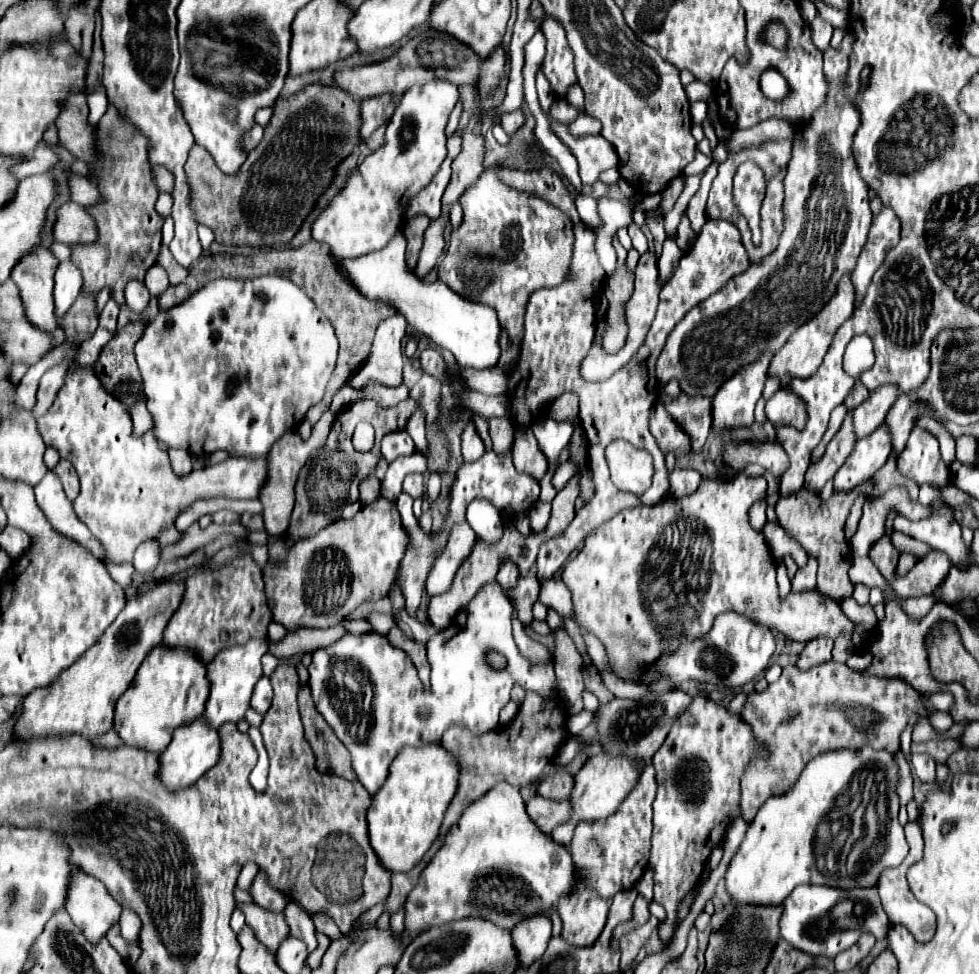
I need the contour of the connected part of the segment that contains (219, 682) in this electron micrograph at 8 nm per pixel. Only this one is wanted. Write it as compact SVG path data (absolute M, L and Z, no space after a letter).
M250 639L250 643L238 645L238 647L226 647L214 655L214 659L208 663L208 677L212 683L210 699L206 703L204 719L212 727L220 727L224 723L238 723L246 709L250 707L250 697L254 691L254 685L262 677L262 657L268 651L268 639Z

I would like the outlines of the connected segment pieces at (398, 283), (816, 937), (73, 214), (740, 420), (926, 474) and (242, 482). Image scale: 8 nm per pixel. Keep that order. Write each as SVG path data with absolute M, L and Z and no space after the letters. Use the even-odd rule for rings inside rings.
M398 231L384 249L358 259L340 259L336 263L364 297L392 303L416 331L430 337L438 347L450 351L460 369L494 369L500 357L500 323L496 311L484 303L462 299L442 281L424 283L418 279L404 263L404 239L404 233Z
M798 885L784 901L784 913L782 913L782 919L780 919L780 931L782 931L782 937L796 949L808 953L808 955L824 955L824 957L836 957L838 953L846 951L848 947L852 947L858 937L868 931L872 933L876 939L882 939L886 937L890 929L890 923L888 923L888 917L886 913L882 911L882 905L880 905L880 899L878 899L878 891L876 889L854 889L854 891L844 891L844 889L834 889L834 887L826 887L826 885ZM842 899L854 899L856 903L858 901L864 901L864 921L862 921L862 927L856 927L854 931L842 931L842 929L836 929L830 921L830 911L836 903L840 903Z
M68 201L58 211L54 237L58 243L86 245L86 243L98 241L98 229L94 219L80 205L76 205L74 201Z
M772 355L758 359L750 367L742 367L730 383L722 383L722 391L714 395L712 415L714 427L720 431L724 427L740 427L754 423L754 405L762 395L764 383L768 379L768 365Z
M914 429L906 449L898 455L898 471L918 483L946 485L950 481L948 465L940 457L938 441L924 429Z
M72 363L52 407L36 423L42 441L74 465L80 477L80 495L74 501L74 511L100 539L108 559L114 563L132 561L142 541L158 537L194 501L206 497L258 499L258 491L266 483L266 457L228 457L224 463L176 477L168 453L158 447L152 433L134 437L128 411L102 387L92 367Z

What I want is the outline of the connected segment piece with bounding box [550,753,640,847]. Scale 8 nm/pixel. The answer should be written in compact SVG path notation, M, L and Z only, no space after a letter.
M598 753L596 757L588 759L576 775L578 781L574 777L574 789L570 793L570 805L572 805L570 819L566 823L562 823L560 827L556 827L550 833L550 837L556 839L556 843L562 843L564 847L568 847L570 839L574 835L574 827L582 821L598 821L598 819L610 817L618 809L618 803L622 803L622 799L626 799L630 789L638 783L638 775L640 775L640 767L622 755L620 757L608 757L608 755Z

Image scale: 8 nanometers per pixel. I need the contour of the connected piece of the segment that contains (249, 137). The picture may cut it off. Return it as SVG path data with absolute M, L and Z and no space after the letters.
M254 125L250 131L244 133L244 137L242 137L242 147L244 147L246 153L250 153L254 147L258 147L258 143L260 143L260 139L262 139L262 133L264 133L264 127L260 127L260 125Z

